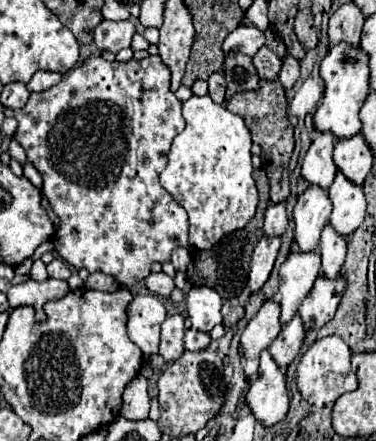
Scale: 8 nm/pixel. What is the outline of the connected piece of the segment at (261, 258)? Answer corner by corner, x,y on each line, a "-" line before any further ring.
261,238
259,244
255,246
251,256
251,268
249,268
251,292
257,292
267,282
271,268
275,264
277,252
279,252
279,238

